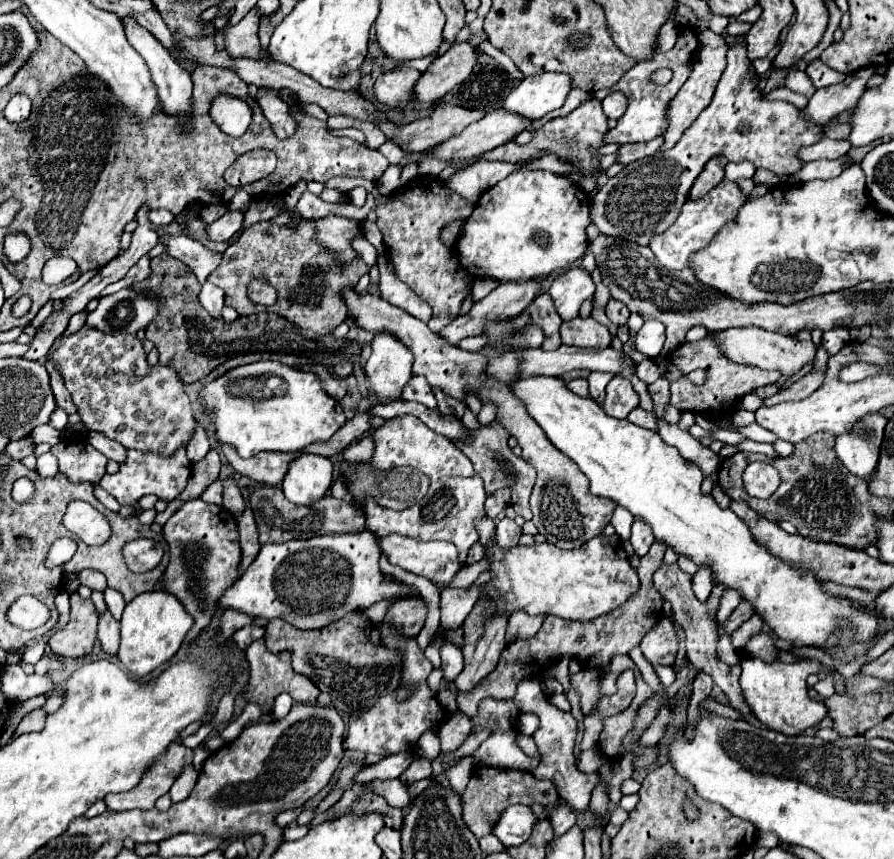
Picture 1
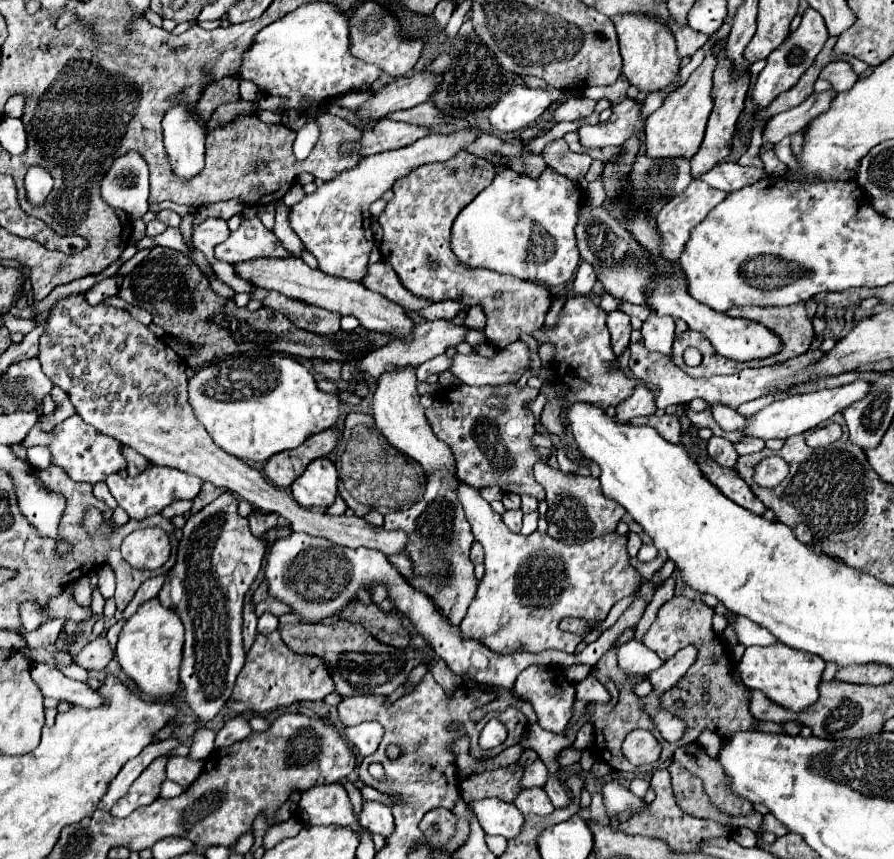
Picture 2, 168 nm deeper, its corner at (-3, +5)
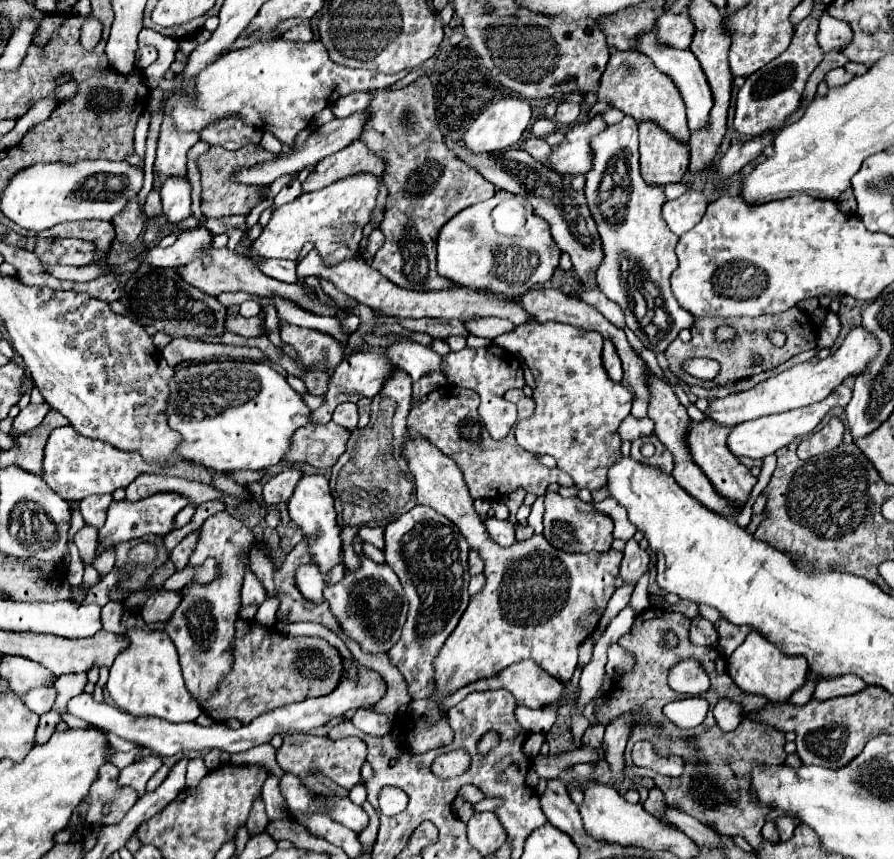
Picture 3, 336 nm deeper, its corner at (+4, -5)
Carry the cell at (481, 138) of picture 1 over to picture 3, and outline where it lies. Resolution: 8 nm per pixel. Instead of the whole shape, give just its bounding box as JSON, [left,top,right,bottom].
[253,172,383,266]

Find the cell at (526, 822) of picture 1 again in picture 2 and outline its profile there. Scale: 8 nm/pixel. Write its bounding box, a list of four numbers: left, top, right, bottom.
[472,798,524,838]

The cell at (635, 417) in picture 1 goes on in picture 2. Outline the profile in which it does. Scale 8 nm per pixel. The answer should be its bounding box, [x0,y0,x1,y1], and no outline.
[632,414,680,444]

